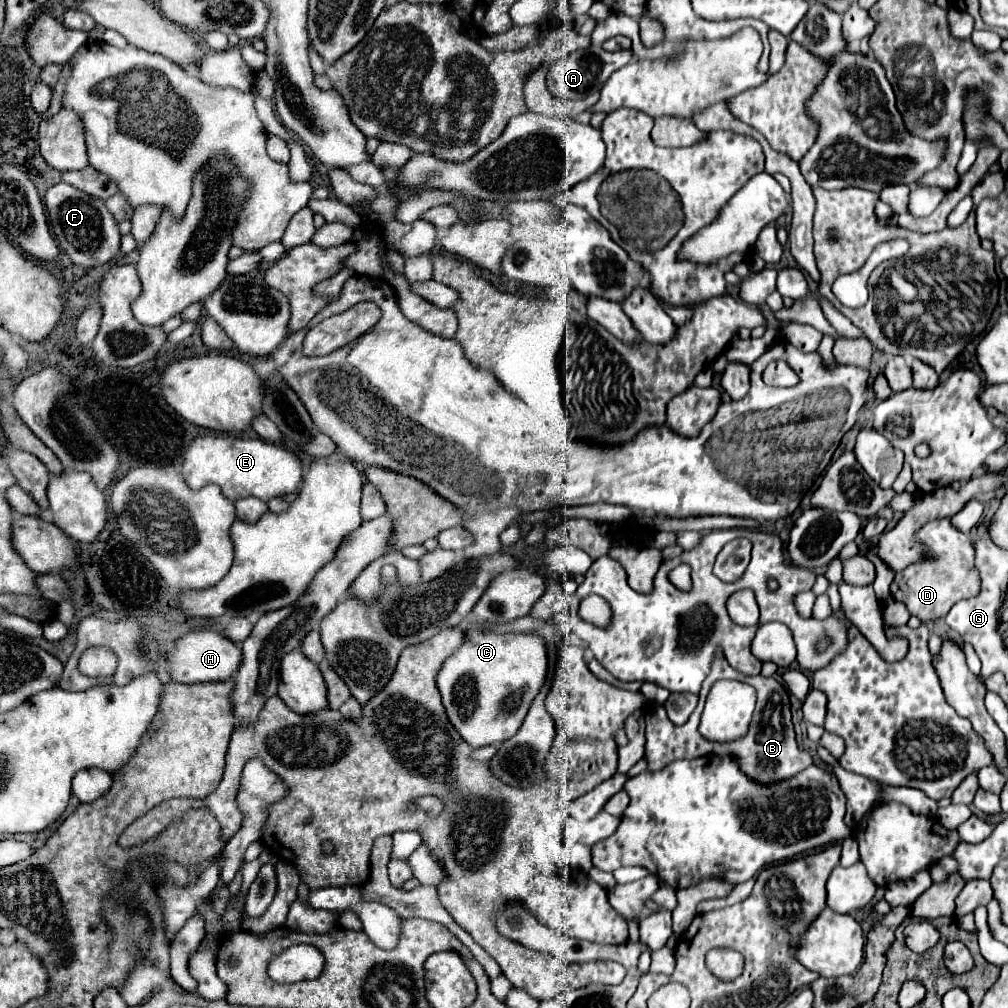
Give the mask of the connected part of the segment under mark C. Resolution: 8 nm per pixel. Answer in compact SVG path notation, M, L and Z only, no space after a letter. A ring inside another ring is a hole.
M464 624L462 646L444 660L438 672L442 704L454 728L472 746L506 742L524 722L534 696L540 692L548 672L546 640L536 634L492 632Z

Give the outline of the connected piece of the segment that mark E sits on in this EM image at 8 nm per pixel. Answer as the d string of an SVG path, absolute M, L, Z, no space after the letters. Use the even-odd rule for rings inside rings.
M226 434L224 436L198 436L184 450L182 476L192 490L198 490L206 484L218 484L222 488L222 494L232 502L236 502L240 498L248 498L248 496L254 496L260 500L270 500L280 494L296 492L296 488L302 480L302 464L294 452L290 452L278 444L266 442L262 438L238 438L238 436L226 436Z

